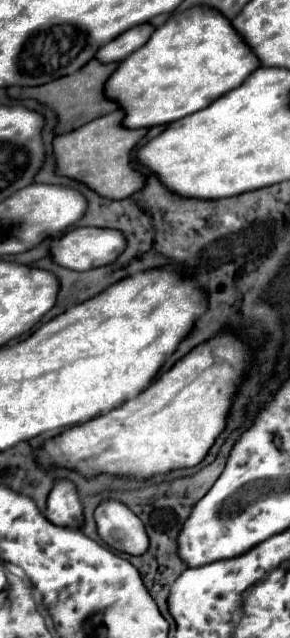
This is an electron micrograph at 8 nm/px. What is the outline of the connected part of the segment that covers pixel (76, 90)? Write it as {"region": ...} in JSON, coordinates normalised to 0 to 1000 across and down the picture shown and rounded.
{"region":[[[321,92],[314,99],[300,99],[293,105],[279,105],[266,114],[238,118],[238,121],[217,121],[217,124],[197,124],[169,133],[148,133],[148,136],[114,136],[114,139],[86,139],[79,143],[79,155],[121,155],[162,168],[176,168],[197,180],[197,196],[190,196],[190,212],[217,212],[217,208],[238,208],[321,187],[334,187],[341,180],[369,180],[403,168],[403,161],[376,158],[362,149],[355,149],[355,133],[362,127],[383,121],[383,114],[403,108],[403,99],[369,99],[369,102],[348,102],[334,92]]]}

